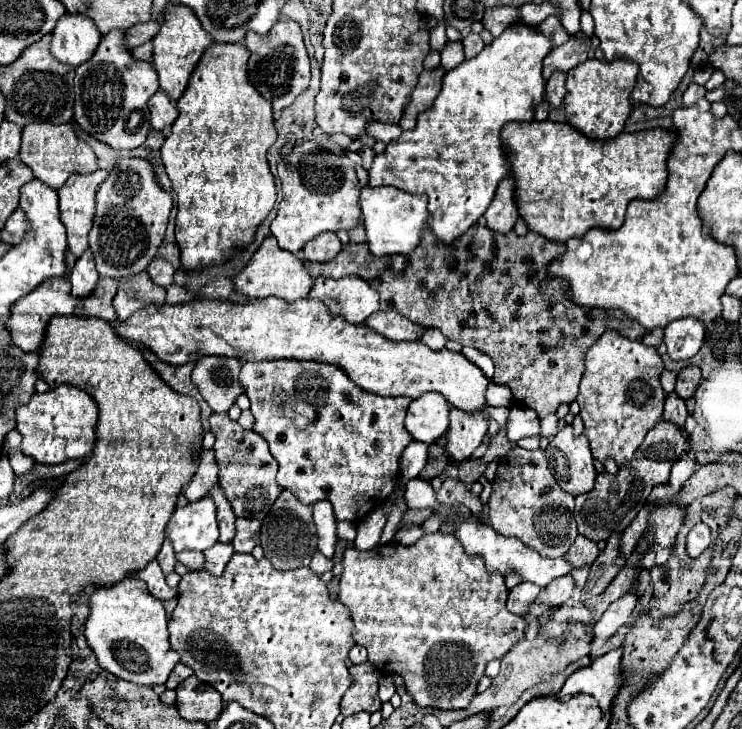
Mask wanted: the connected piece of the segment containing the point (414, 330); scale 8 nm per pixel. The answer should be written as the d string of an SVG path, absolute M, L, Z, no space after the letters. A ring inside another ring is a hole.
M395 310L387 312L375 312L371 318L365 320L365 326L373 328L381 336L401 342L401 340L419 340L425 328L419 328L419 324L407 320L405 316L399 316Z

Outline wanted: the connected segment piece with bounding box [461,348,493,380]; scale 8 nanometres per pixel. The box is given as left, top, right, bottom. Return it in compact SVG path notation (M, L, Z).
M463 348L461 354L463 354L465 358L469 358L477 368L481 368L483 374L485 374L489 380L493 378L493 360L491 360L487 354L479 352L477 348Z

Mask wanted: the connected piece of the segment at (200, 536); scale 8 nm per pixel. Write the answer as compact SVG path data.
M209 496L199 502L177 508L167 524L167 536L173 542L175 552L183 550L207 550L219 538L215 504Z

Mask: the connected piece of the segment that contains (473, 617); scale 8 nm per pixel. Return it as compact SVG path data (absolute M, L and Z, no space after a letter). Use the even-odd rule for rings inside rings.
M403 488L391 498L389 520L381 536L381 544L385 546L345 550L339 600L351 610L355 642L367 648L369 662L383 674L399 674L405 680L407 694L417 706L439 710L467 708L485 674L487 662L505 656L525 636L527 624L523 616L511 614L505 608L507 588L503 576L499 576L499 572L487 572L483 556L467 556L455 536L447 532L425 534L411 546L393 540L395 526L407 512L407 500Z

